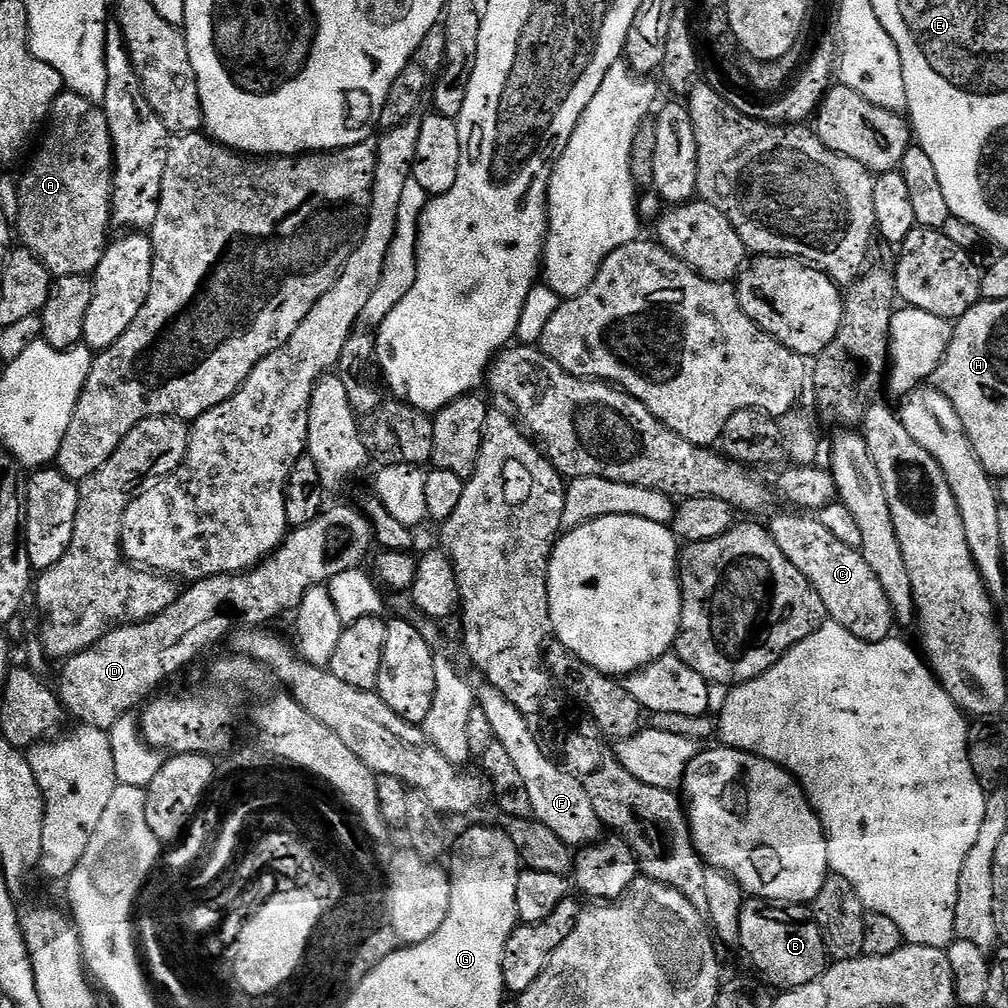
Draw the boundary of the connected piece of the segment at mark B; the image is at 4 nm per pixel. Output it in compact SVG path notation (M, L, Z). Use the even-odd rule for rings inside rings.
M759 898L745 899L739 947L744 948L749 962L776 990L806 986L806 982L814 982L814 978L821 976L830 964L822 930L818 930L818 922L812 916L811 907L803 904L781 904Z

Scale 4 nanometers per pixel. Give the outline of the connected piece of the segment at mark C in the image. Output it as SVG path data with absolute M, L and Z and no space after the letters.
M784 510L781 516L776 516L772 521L767 521L766 527L768 533L774 538L774 542L778 542L778 550L782 550L782 554L786 554L786 558L790 558L790 562L794 562L794 566L798 566L798 570L802 570L802 574L808 581L812 583L812 589L818 594L818 598L822 598L822 606L824 607L827 619L833 624L842 626L846 630L850 630L850 634L854 634L854 638L862 638L866 642L882 642L889 639L893 635L894 617L892 615L892 608L888 605L888 599L884 596L884 591L880 589L880 584L874 578L874 574L870 570L870 566L866 562L866 558L860 553L859 548L851 548L846 546L844 542L838 542L838 538L834 538L834 534L830 534L830 530L826 530L826 526L822 526L819 518L812 514L797 514L792 510Z

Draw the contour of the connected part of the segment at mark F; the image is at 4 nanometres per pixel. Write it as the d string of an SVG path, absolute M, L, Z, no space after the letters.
M481 688L478 692L478 707L486 714L494 739L502 742L514 766L518 766L522 782L526 782L532 816L550 826L550 830L554 830L554 834L558 834L558 838L570 846L587 846L601 839L602 825L598 814L594 814L594 806L590 806L590 798L584 787L544 751L526 718L522 718L520 711L497 688Z

